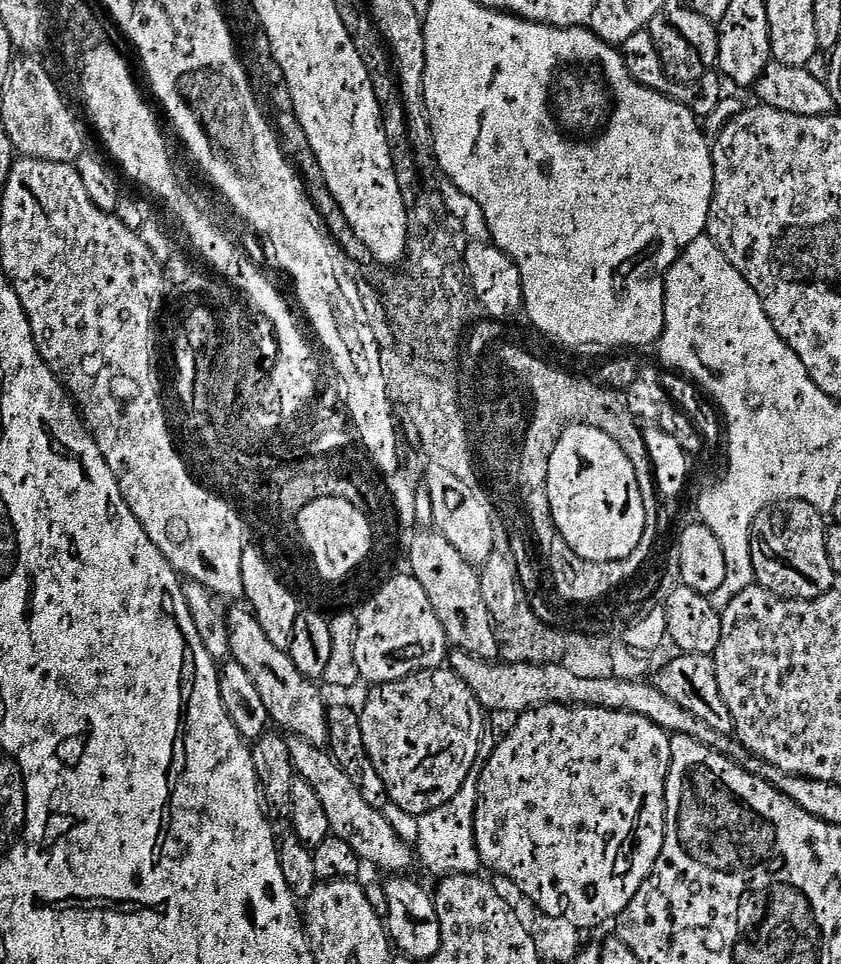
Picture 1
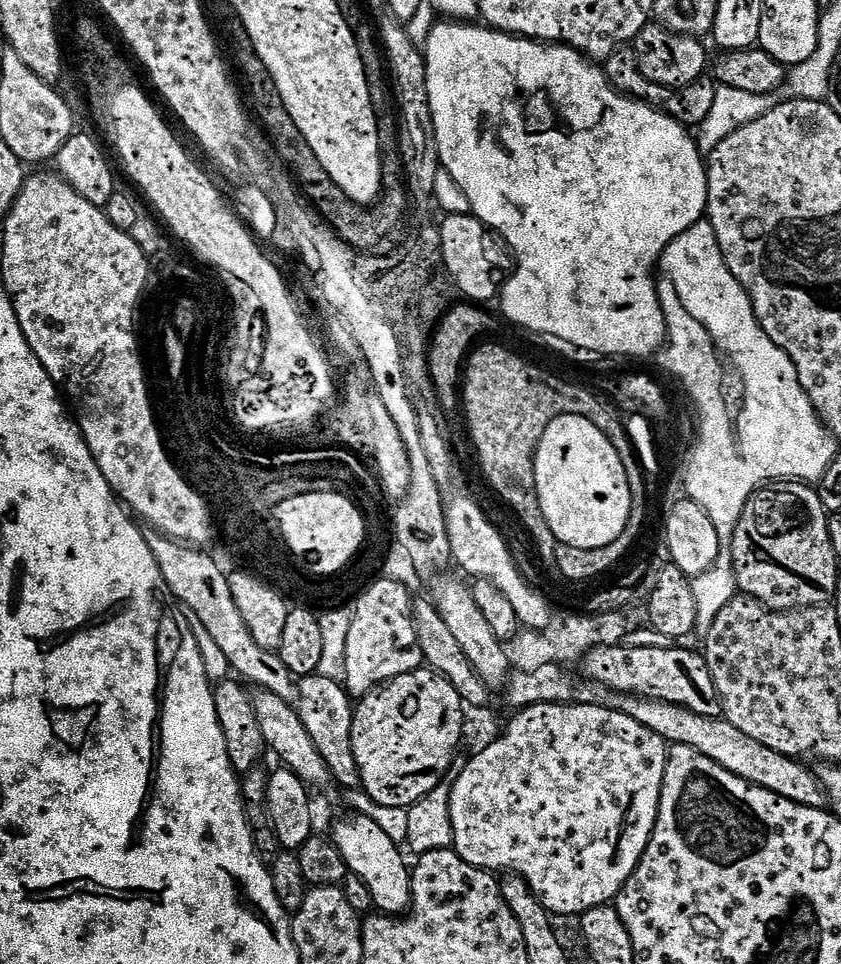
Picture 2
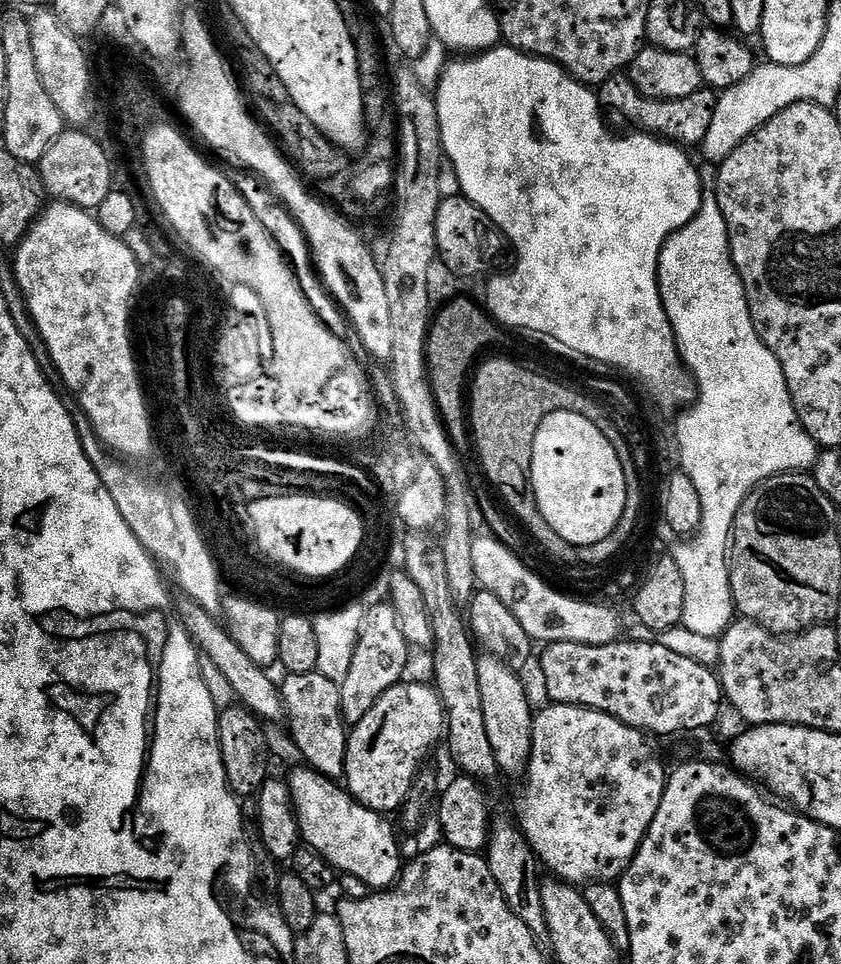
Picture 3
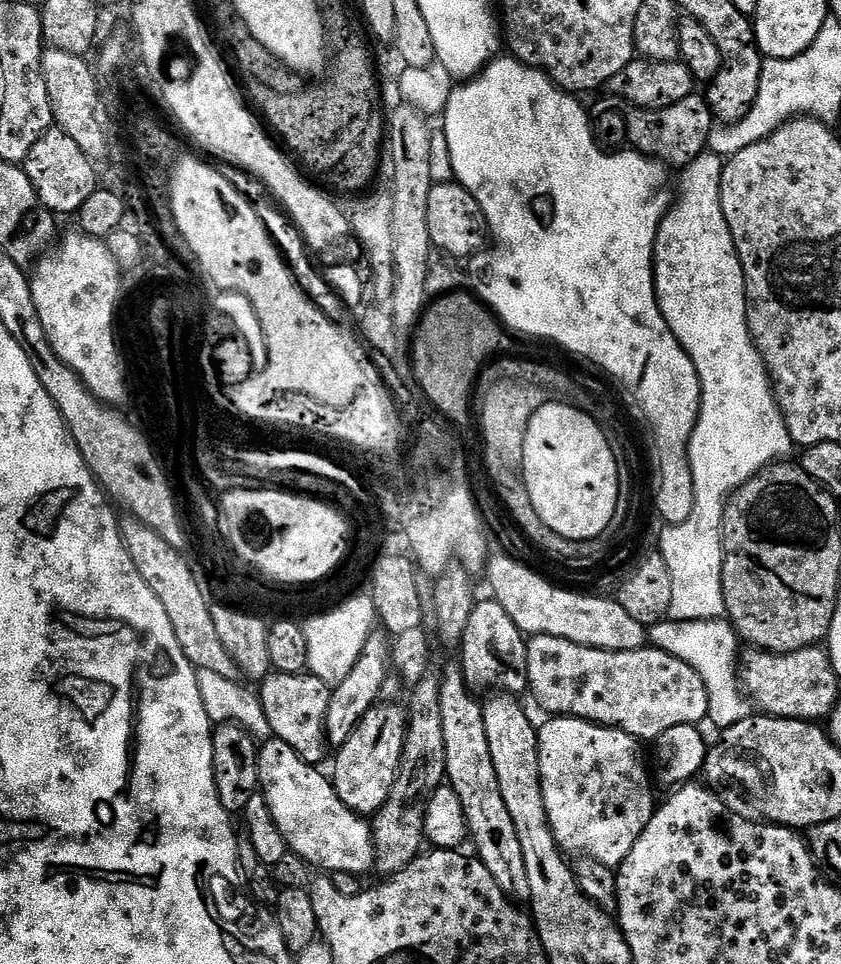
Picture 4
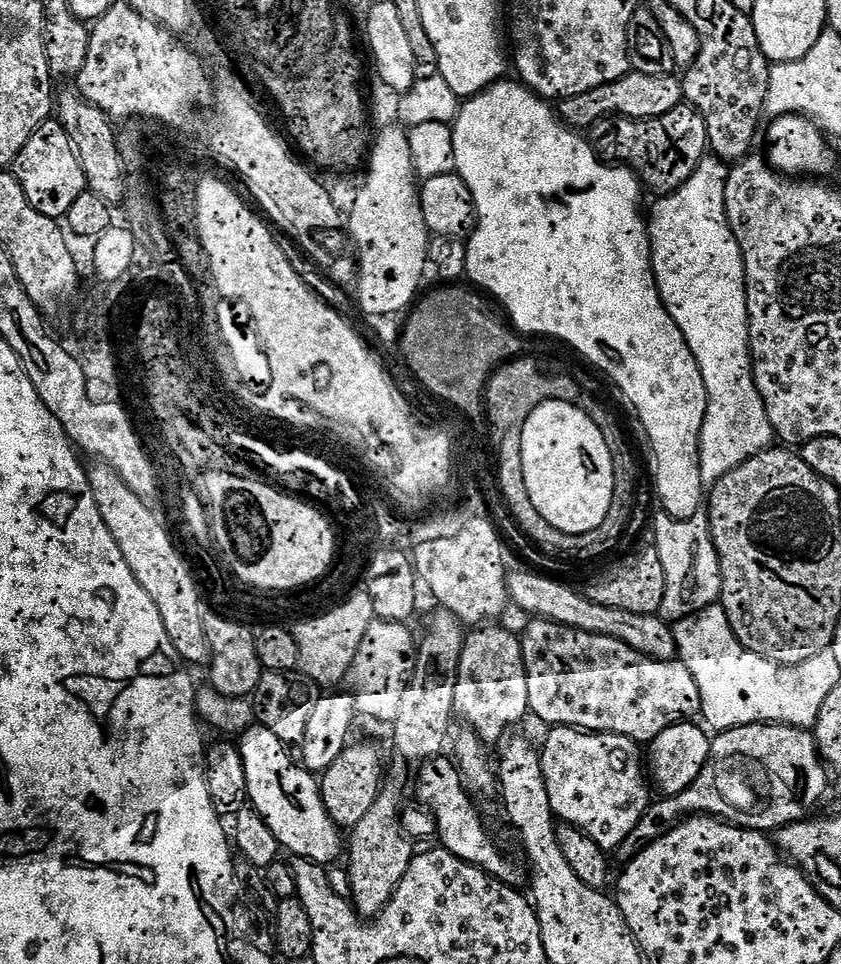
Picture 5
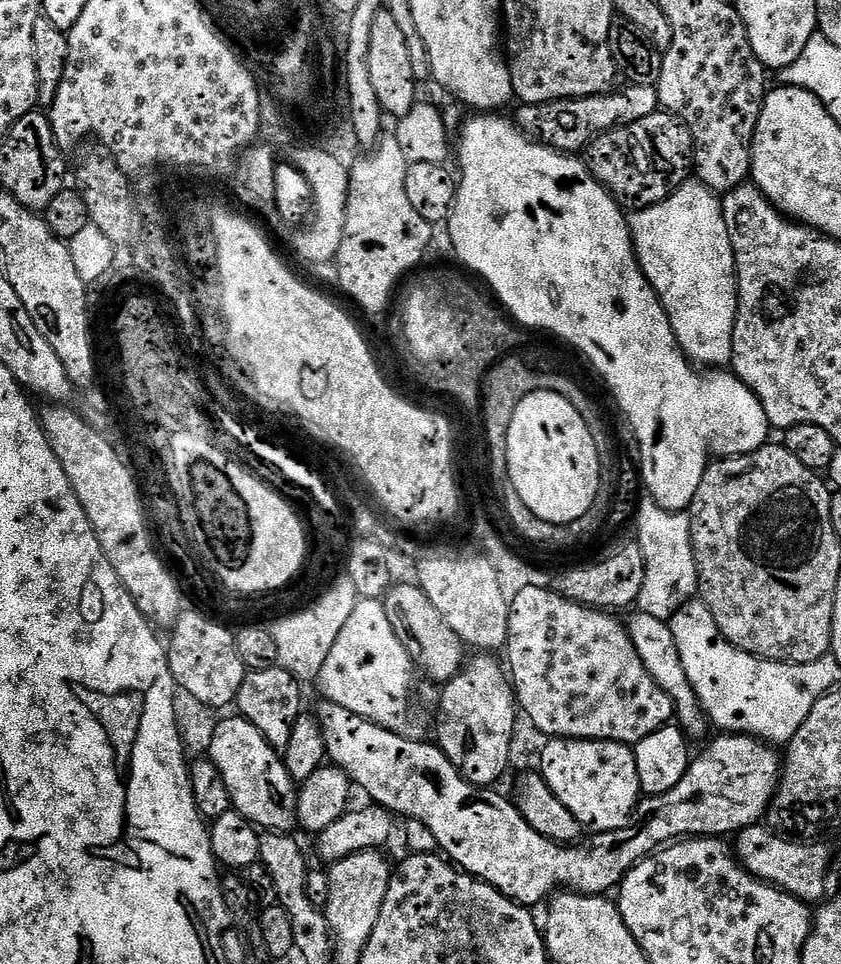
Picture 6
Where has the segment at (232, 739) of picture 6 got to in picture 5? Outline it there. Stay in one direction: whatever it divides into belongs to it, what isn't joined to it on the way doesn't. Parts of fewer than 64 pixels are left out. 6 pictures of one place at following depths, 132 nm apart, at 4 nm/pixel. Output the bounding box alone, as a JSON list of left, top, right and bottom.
[238,726,341,865]

